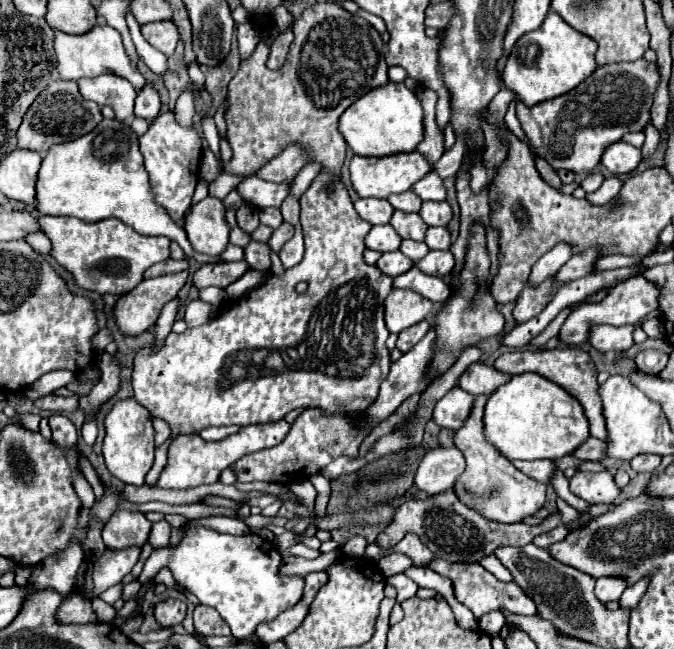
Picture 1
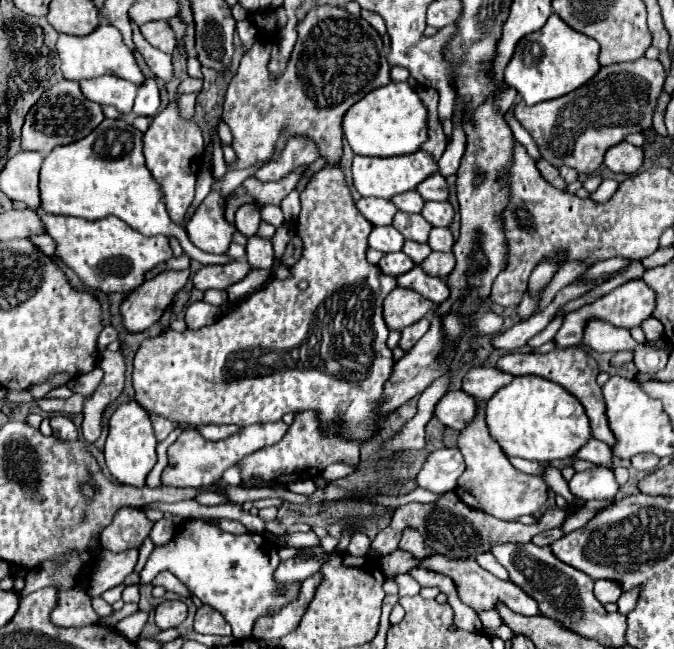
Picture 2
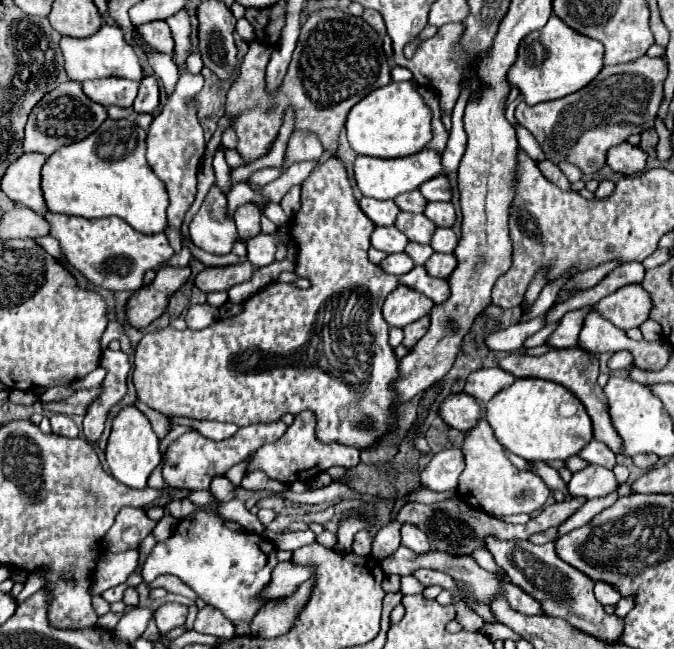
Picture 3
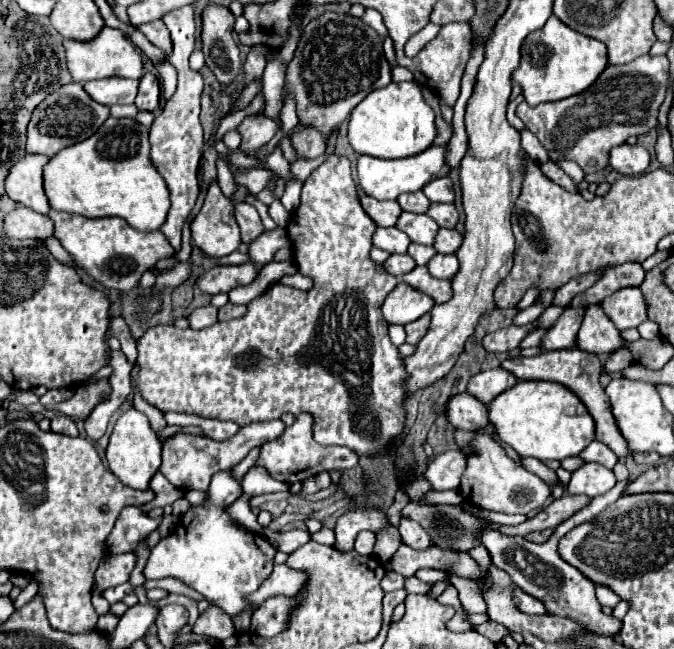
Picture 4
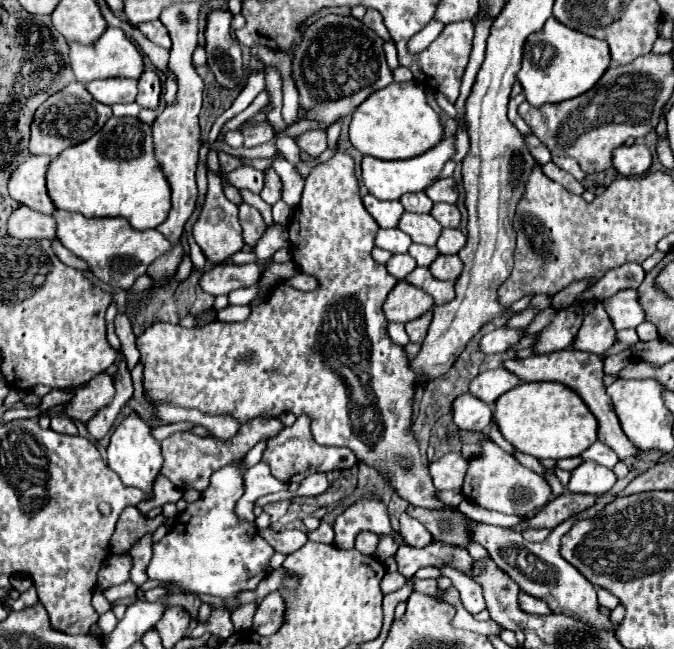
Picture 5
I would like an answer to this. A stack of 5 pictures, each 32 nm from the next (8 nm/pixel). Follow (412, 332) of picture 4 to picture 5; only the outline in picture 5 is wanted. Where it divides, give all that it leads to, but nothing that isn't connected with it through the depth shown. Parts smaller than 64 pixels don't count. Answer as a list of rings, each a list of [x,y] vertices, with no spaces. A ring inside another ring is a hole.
[[[428,310],[420,318],[406,324],[406,332],[410,336],[410,342],[422,342],[424,340],[424,336],[428,332],[428,326],[430,326],[430,320],[432,320],[432,310]]]

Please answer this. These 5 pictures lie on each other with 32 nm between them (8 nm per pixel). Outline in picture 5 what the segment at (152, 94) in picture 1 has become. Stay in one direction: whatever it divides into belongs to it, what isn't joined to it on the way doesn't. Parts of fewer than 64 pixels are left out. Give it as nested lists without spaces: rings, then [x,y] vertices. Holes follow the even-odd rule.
[[[144,70],[142,76],[138,78],[136,102],[142,108],[156,108],[160,102],[160,92],[162,92],[162,84],[160,84],[158,72],[156,70]]]

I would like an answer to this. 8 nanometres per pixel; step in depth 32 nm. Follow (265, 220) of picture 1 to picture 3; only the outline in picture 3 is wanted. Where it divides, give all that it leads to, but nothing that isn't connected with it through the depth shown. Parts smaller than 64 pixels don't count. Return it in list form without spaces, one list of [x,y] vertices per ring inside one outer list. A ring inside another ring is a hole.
[[[268,204],[268,206],[266,206],[266,216],[268,216],[276,226],[280,226],[280,228],[288,226],[288,220],[290,220],[290,218],[284,214],[284,210],[282,210],[280,204]]]

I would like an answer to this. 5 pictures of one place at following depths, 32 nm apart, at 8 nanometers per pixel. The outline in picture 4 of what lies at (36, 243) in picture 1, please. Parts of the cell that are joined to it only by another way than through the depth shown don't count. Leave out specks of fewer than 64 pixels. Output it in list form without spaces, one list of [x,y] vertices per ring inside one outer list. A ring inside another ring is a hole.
[[[46,238],[44,242],[46,242],[46,246],[50,248],[50,252],[52,252],[62,264],[66,264],[66,266],[74,266],[74,268],[76,268],[72,256],[68,256],[68,252],[62,248],[62,244],[60,244],[56,238]]]

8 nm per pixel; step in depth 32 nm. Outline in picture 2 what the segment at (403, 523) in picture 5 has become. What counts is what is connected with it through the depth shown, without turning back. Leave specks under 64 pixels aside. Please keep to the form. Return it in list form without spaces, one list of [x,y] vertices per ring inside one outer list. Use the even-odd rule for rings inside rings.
[[[404,528],[402,540],[400,540],[400,548],[412,552],[416,558],[426,558],[426,556],[432,554],[428,544],[424,542],[424,536],[420,532],[416,532],[414,528]]]

